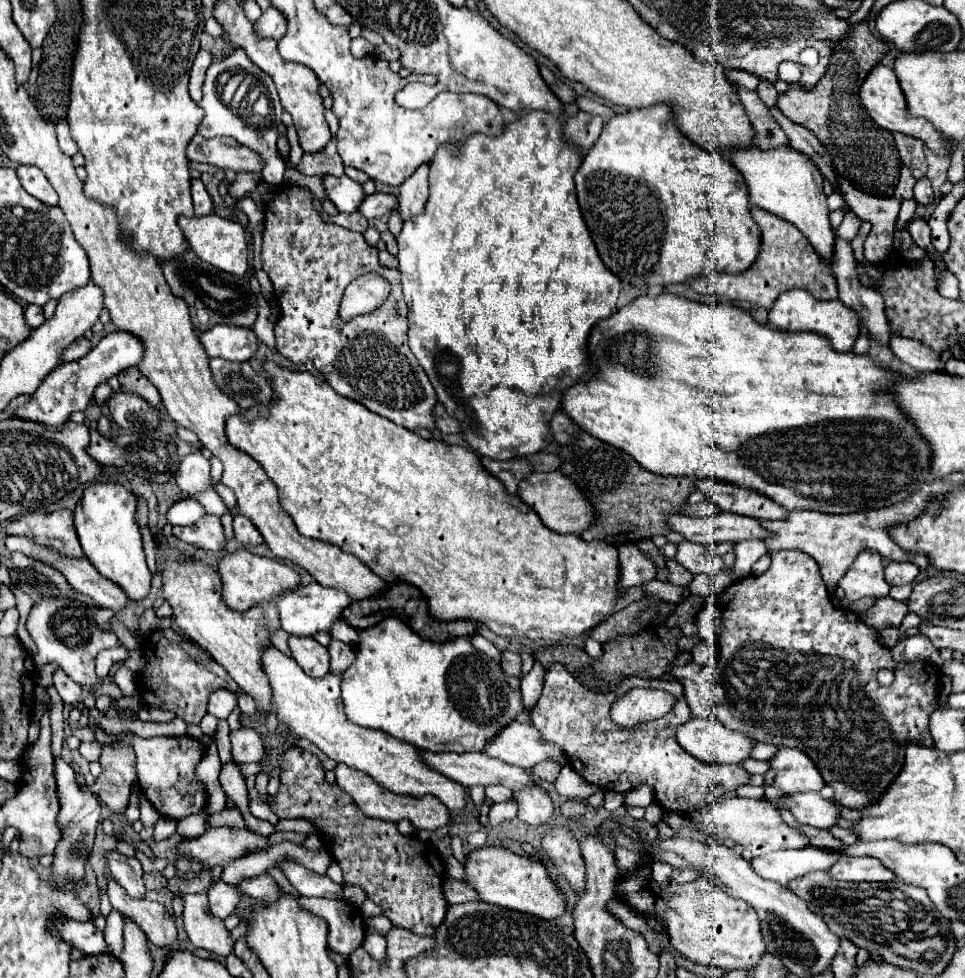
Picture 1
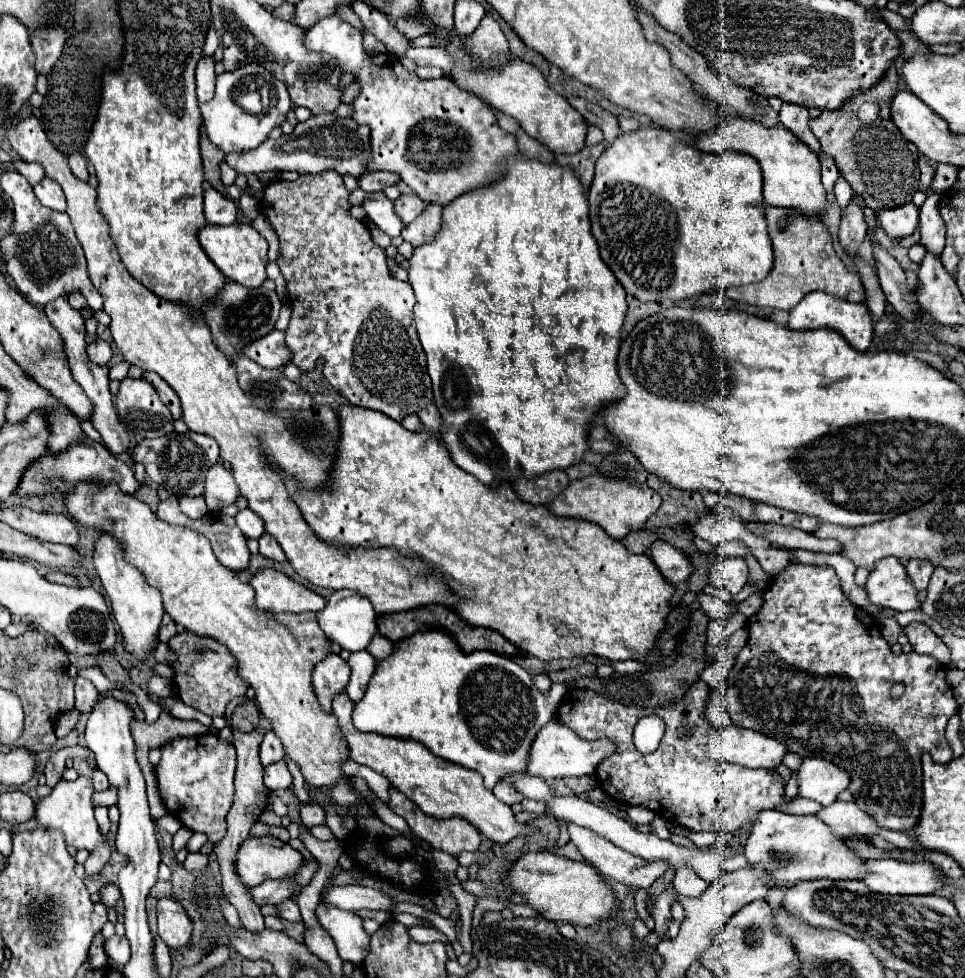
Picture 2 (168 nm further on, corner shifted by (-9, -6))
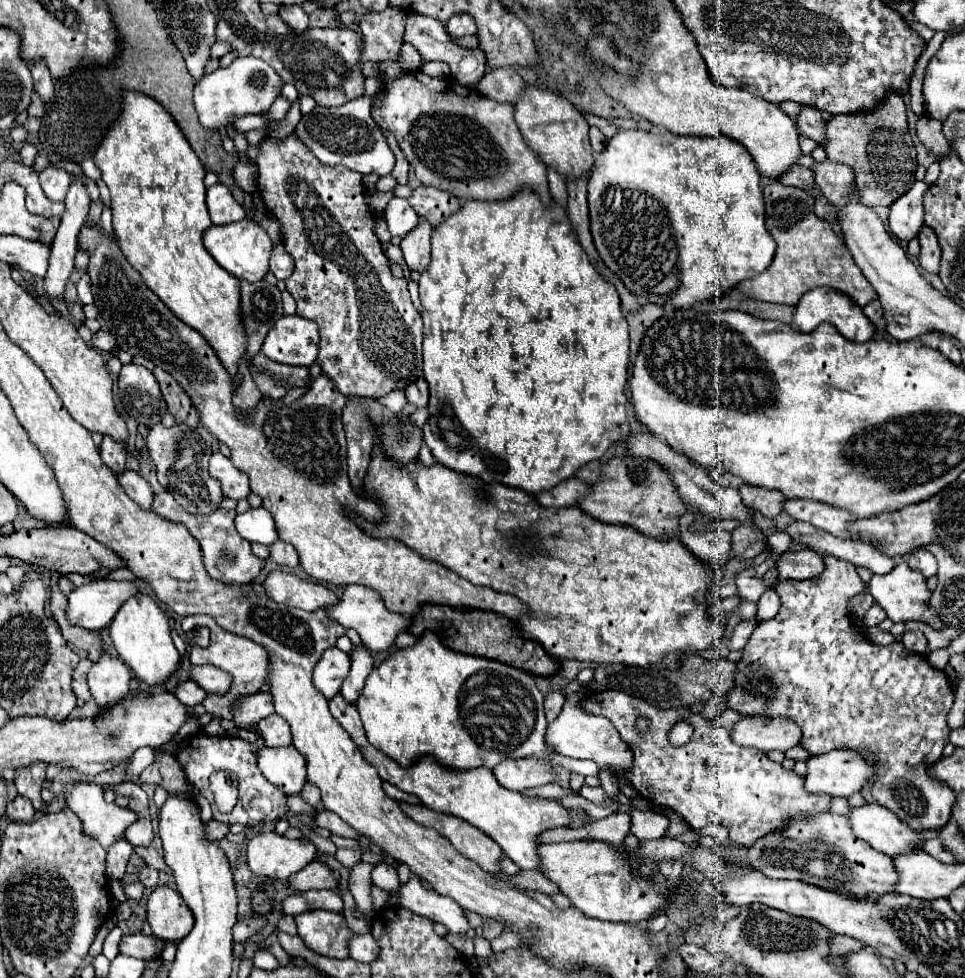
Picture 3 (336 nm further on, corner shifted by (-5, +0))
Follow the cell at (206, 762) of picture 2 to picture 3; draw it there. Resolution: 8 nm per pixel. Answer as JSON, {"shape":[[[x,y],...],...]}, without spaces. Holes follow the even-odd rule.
{"shape":[[[197,734],[191,736],[183,742],[183,746],[179,748],[179,752],[175,754],[177,762],[181,764],[187,782],[191,788],[199,790],[211,804],[213,810],[213,820],[223,822],[223,824],[243,824],[243,826],[255,826],[255,824],[267,824],[273,820],[283,818],[283,814],[287,812],[285,806],[285,794],[281,794],[281,790],[277,790],[271,782],[265,782],[265,776],[257,770],[255,764],[255,748],[241,738],[231,738],[231,736],[209,736],[209,734]],[[213,772],[233,772],[237,776],[239,782],[239,800],[237,800],[237,810],[231,810],[229,814],[221,814],[215,808],[213,802],[213,794],[209,790],[209,776]]]}

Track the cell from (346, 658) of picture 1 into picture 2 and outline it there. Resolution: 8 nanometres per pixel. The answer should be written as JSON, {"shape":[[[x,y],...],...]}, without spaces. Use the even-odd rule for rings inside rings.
{"shape":[[[359,650],[359,652],[351,652],[349,666],[351,666],[351,680],[347,684],[347,696],[353,702],[357,702],[365,694],[369,678],[377,668],[377,660],[367,650]]]}

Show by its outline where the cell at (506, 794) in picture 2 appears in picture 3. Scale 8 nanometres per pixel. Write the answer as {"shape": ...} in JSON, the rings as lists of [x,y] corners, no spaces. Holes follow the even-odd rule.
{"shape":[[[535,758],[499,762],[493,768],[493,774],[503,788],[513,790],[513,792],[521,792],[523,788],[535,788],[535,786],[549,784],[555,780],[555,768]]]}

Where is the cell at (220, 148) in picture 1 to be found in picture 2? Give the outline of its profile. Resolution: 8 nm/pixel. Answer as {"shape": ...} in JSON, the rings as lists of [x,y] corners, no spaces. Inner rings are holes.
{"shape":[[[331,112],[311,116],[307,122],[299,122],[289,136],[283,134],[277,140],[265,140],[265,144],[255,150],[227,154],[227,164],[241,174],[285,170],[295,170],[299,174],[317,174],[333,170],[341,176],[349,174],[359,178],[369,172],[369,168],[365,168],[365,160],[369,160],[369,126],[357,124],[351,116],[341,118]]]}

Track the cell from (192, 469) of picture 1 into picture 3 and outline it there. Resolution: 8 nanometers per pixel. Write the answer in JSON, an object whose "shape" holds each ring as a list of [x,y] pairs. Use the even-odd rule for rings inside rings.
{"shape":[[[221,452],[211,456],[209,474],[213,474],[213,478],[221,484],[223,496],[233,498],[233,500],[247,498],[247,494],[249,494],[249,478],[243,472],[239,472],[231,464],[231,460],[225,458]]]}

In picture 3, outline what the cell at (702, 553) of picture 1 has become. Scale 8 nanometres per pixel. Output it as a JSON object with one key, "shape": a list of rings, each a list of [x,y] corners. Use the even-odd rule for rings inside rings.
{"shape":[[[745,568],[735,576],[735,586],[737,586],[737,594],[745,600],[757,602],[761,598],[761,594],[767,590],[767,586],[763,584],[761,578],[755,576],[753,568]]]}

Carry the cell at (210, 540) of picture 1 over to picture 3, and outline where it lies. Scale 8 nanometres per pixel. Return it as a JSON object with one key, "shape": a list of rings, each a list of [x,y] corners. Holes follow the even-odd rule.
{"shape":[[[161,492],[155,494],[153,500],[153,512],[161,514],[163,518],[169,518],[173,522],[181,522],[189,528],[189,532],[199,540],[201,550],[203,550],[203,558],[205,558],[205,568],[209,570],[211,578],[217,578],[221,582],[237,582],[237,584],[247,584],[251,582],[263,568],[263,560],[257,558],[251,552],[251,544],[241,538],[233,526],[233,512],[227,510],[215,510],[213,514],[189,514],[187,510],[183,510],[177,500],[173,498],[171,492]]]}

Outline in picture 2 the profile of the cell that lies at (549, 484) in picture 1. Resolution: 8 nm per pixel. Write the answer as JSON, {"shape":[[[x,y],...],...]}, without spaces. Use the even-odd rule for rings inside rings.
{"shape":[[[593,474],[583,480],[571,482],[569,488],[551,502],[551,510],[557,516],[573,516],[599,524],[615,540],[623,540],[629,532],[641,530],[641,524],[645,524],[645,520],[649,520],[649,516],[653,516],[653,512],[657,512],[659,506],[661,496],[657,496],[657,492],[653,492],[647,484],[613,480],[601,474]]]}

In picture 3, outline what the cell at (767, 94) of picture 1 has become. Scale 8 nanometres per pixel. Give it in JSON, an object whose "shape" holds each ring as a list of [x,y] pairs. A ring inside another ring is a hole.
{"shape":[[[801,106],[799,116],[797,116],[797,128],[799,128],[801,136],[811,138],[811,140],[821,144],[825,140],[823,126],[825,126],[825,120],[823,120],[823,116],[821,116],[821,112],[817,108]]]}

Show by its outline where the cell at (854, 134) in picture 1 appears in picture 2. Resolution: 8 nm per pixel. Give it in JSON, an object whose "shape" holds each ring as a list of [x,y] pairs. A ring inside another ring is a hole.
{"shape":[[[891,66],[885,78],[881,78],[871,90],[853,96],[841,110],[823,110],[819,118],[811,120],[811,130],[821,142],[821,150],[835,160],[841,176],[871,210],[897,208],[901,204],[907,204],[919,188],[919,152],[913,144],[909,144],[909,140],[901,136],[891,120],[891,102],[897,92],[899,74],[895,66]],[[865,102],[877,102],[881,106],[879,118],[869,126],[863,124],[857,116],[859,106]]]}

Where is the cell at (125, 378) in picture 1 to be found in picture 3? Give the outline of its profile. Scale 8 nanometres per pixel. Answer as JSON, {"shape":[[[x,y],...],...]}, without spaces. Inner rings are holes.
{"shape":[[[161,368],[153,370],[153,376],[159,382],[159,388],[163,392],[163,398],[167,402],[169,412],[175,416],[177,424],[185,424],[185,426],[199,426],[199,418],[197,418],[197,410],[193,410],[193,404],[189,402],[189,396],[181,390],[181,386],[177,386],[177,382],[173,380],[171,374],[167,374]]]}

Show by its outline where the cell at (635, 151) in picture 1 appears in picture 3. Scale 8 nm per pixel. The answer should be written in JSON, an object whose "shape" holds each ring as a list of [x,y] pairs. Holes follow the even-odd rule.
{"shape":[[[621,130],[617,132],[605,146],[601,154],[597,154],[595,164],[591,168],[589,178],[589,218],[591,218],[591,234],[595,248],[603,260],[603,264],[619,276],[619,280],[625,284],[625,288],[635,294],[647,298],[647,302],[653,304],[671,304],[671,306],[691,306],[695,302],[705,302],[713,296],[719,296],[739,284],[741,280],[753,278],[761,274],[773,260],[775,254],[775,242],[765,230],[765,216],[763,216],[763,192],[761,192],[761,176],[757,174],[755,162],[741,146],[739,142],[717,136],[717,138],[681,138],[675,134],[669,134],[665,130]]]}

